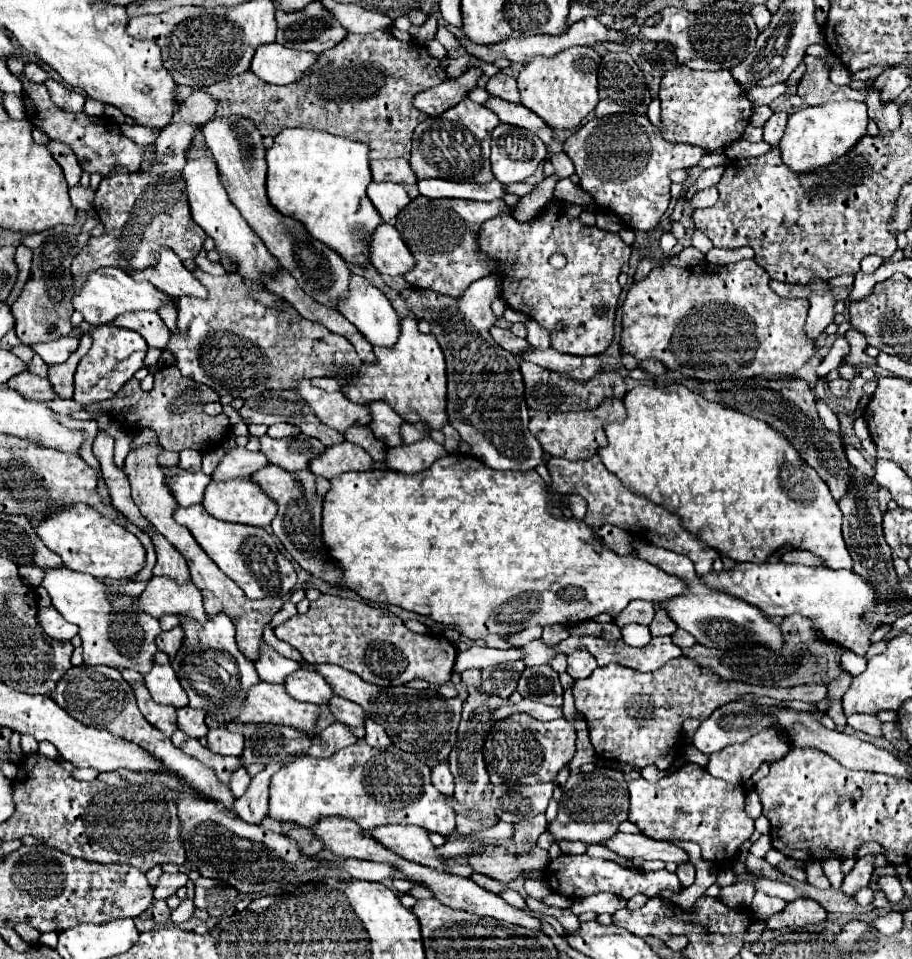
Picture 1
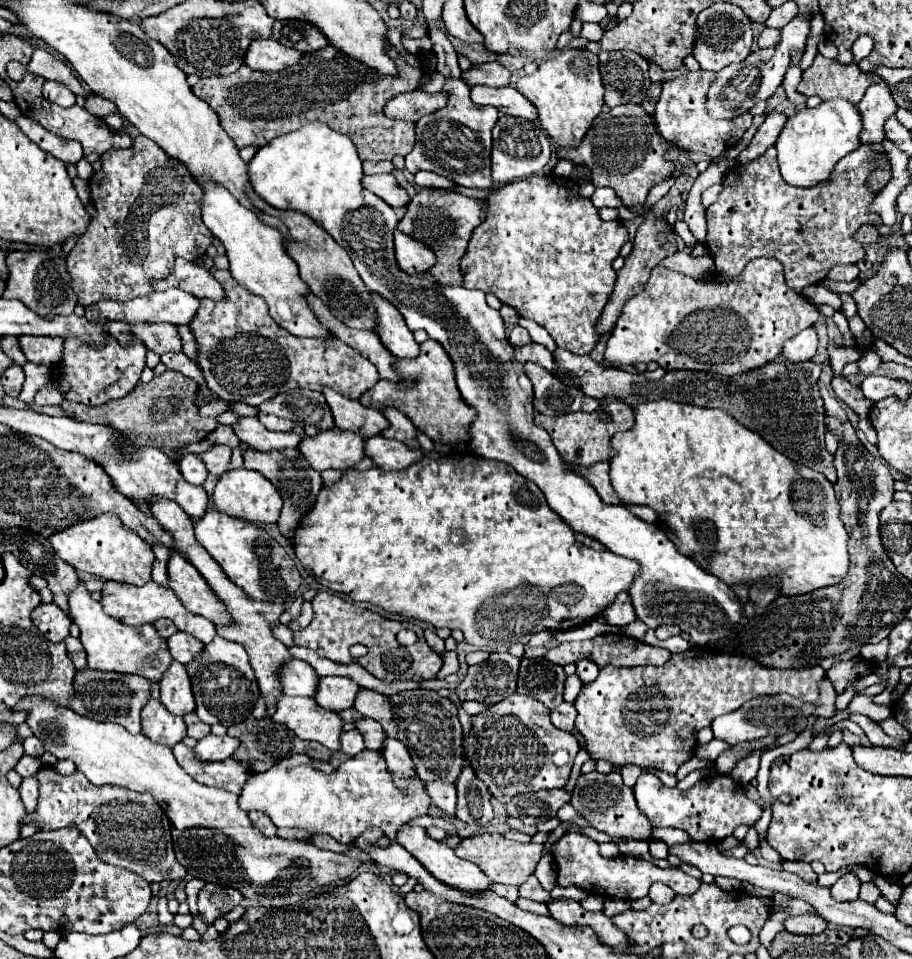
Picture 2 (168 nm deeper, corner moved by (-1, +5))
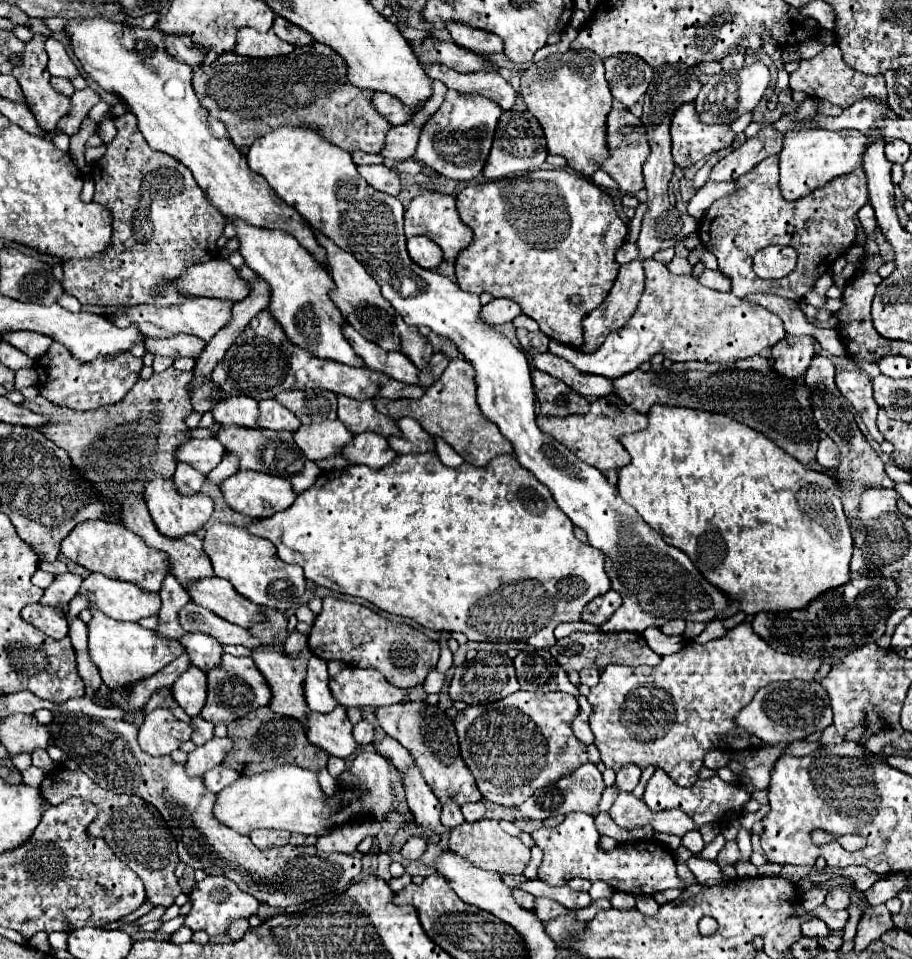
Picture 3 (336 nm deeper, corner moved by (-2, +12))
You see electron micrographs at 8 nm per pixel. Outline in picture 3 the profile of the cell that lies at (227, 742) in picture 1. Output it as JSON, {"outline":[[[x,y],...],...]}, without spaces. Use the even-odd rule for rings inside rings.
{"outline":[[[213,737],[209,743],[205,743],[203,747],[197,747],[195,751],[189,753],[187,759],[187,773],[193,777],[201,777],[207,769],[223,763],[223,759],[227,757],[227,753],[231,751],[233,743],[229,737]]]}

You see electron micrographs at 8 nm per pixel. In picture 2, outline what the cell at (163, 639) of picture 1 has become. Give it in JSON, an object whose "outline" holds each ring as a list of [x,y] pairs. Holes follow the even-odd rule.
{"outline":[[[176,632],[168,638],[168,648],[176,662],[188,664],[204,650],[204,644],[186,632]]]}

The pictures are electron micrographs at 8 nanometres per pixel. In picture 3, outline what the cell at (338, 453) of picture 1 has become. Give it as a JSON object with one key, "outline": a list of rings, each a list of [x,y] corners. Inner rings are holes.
{"outline":[[[339,419],[323,421],[313,425],[301,425],[295,433],[295,443],[311,461],[341,455],[343,447],[353,441],[353,433],[343,427]]]}

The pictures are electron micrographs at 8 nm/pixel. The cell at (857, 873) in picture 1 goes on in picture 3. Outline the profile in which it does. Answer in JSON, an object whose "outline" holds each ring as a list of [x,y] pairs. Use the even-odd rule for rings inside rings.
{"outline":[[[833,887],[825,897],[825,905],[829,909],[847,909],[849,903],[851,903],[849,893],[843,887]]]}

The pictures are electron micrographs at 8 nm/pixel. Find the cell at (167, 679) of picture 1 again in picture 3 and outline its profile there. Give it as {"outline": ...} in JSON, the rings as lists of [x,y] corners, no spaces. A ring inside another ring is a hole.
{"outline":[[[189,667],[179,679],[171,685],[171,695],[177,701],[177,705],[189,715],[195,717],[201,713],[201,707],[205,703],[205,689],[207,689],[207,677],[201,669]]]}

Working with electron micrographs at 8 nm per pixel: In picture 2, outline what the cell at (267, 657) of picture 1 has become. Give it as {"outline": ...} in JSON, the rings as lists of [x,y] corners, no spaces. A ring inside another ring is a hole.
{"outline":[[[290,660],[288,666],[282,668],[282,686],[284,686],[284,694],[288,696],[314,698],[318,682],[320,678],[308,662]]]}

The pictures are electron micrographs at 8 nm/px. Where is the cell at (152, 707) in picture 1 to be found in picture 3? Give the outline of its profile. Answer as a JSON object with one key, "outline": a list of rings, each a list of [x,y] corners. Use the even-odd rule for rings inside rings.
{"outline":[[[169,709],[145,711],[143,715],[139,745],[149,755],[169,755],[191,737],[191,727],[173,717]]]}

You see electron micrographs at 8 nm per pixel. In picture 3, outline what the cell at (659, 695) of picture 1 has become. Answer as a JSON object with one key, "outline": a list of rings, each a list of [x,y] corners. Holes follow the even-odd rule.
{"outline":[[[741,623],[729,629],[725,637],[705,645],[689,641],[677,653],[665,655],[655,667],[607,665],[599,683],[587,695],[593,707],[589,725],[601,761],[615,771],[627,763],[635,763],[641,769],[657,765],[677,785],[691,787],[709,749],[729,749],[725,743],[737,745],[741,741],[743,747],[737,749],[761,745],[757,737],[733,723],[733,715],[751,703],[761,687],[773,681],[813,681],[819,665],[834,665],[837,661],[835,657],[807,659],[777,653],[753,633],[749,623]]]}

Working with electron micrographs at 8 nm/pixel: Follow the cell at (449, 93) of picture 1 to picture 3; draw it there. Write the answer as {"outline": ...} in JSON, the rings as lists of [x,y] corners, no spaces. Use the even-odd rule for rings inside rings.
{"outline":[[[375,93],[373,95],[373,103],[377,107],[377,111],[391,123],[391,125],[403,125],[411,119],[411,115],[415,113],[415,109],[407,107],[405,103],[401,103],[399,99],[395,99],[393,95],[387,93]]]}

